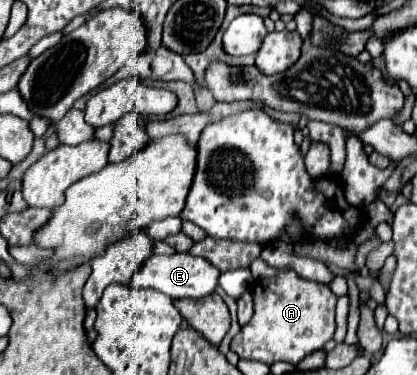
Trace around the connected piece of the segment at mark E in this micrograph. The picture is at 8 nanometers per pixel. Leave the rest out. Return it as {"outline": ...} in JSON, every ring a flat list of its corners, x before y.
{"outline":[[174,253,174,255,152,255,148,257,132,275,130,287,132,289,154,289,160,293,166,293,172,299,182,299,182,297,206,297,214,293,218,285,218,275,220,271,210,265,202,257,192,257,190,253]]}

